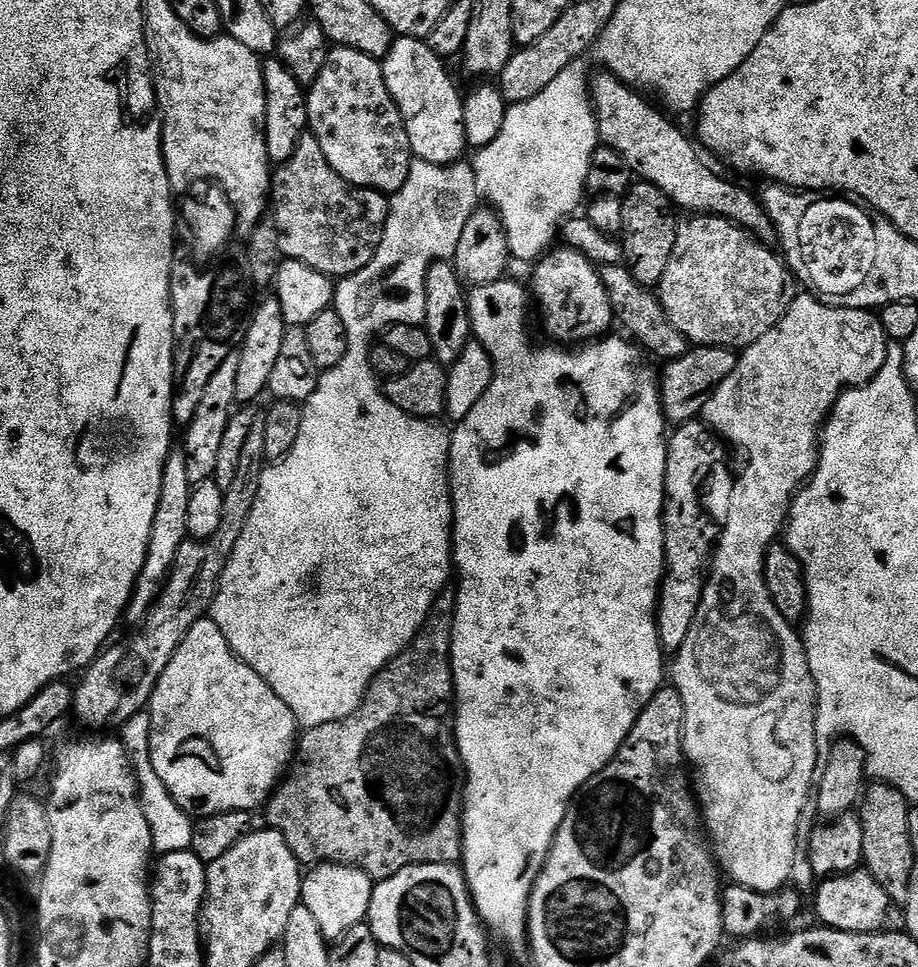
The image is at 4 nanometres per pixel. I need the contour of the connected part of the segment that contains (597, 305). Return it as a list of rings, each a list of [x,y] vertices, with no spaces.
[[[556,246],[540,257],[535,268],[530,292],[535,307],[536,304],[540,307],[545,330],[556,339],[553,341],[596,342],[609,331],[607,328],[614,324],[612,303],[597,265],[586,254],[567,246]]]

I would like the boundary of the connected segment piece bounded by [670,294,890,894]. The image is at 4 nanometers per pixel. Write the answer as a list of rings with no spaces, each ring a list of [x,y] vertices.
[[[797,295],[796,300],[786,310],[786,314],[758,342],[739,353],[734,374],[726,378],[716,388],[714,395],[706,402],[702,413],[703,419],[709,428],[715,430],[725,441],[733,440],[738,447],[744,448],[748,455],[748,465],[740,472],[736,485],[732,488],[732,497],[728,500],[728,517],[722,520],[722,531],[718,536],[718,543],[710,556],[710,575],[707,577],[702,602],[694,620],[694,626],[686,638],[686,642],[675,653],[676,665],[671,665],[670,680],[678,690],[684,707],[684,755],[687,763],[694,769],[694,791],[698,797],[702,819],[705,829],[714,845],[714,855],[719,867],[732,875],[731,879],[737,884],[746,886],[755,892],[773,894],[781,891],[784,884],[792,876],[792,867],[796,864],[796,831],[800,828],[800,819],[804,816],[804,807],[809,807],[810,797],[814,792],[814,785],[818,780],[818,760],[816,764],[816,683],[812,677],[812,666],[808,658],[808,649],[805,648],[801,633],[774,606],[774,598],[770,598],[770,590],[766,586],[764,577],[764,563],[773,544],[777,543],[776,536],[785,531],[788,523],[788,513],[792,510],[792,501],[797,492],[807,485],[816,471],[816,463],[820,460],[820,442],[822,429],[832,414],[836,400],[847,389],[859,388],[862,384],[869,384],[882,370],[888,357],[889,338],[879,315],[875,311],[863,308],[836,308],[833,304],[817,298],[815,295]]]

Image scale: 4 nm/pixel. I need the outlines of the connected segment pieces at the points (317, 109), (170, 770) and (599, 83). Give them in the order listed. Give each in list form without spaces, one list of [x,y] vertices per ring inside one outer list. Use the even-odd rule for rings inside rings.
[[[333,47],[328,53],[322,73],[309,87],[307,100],[309,131],[318,138],[322,152],[338,174],[342,174],[354,186],[372,188],[376,192],[391,194],[402,190],[414,157],[402,114],[384,81],[381,61],[348,47]]]
[[[210,618],[198,621],[178,646],[170,666],[162,670],[150,705],[150,758],[166,790],[193,818],[223,812],[252,812],[276,791],[294,759],[298,725],[290,706],[270,690],[257,672],[250,670],[230,650],[222,630]]]
[[[597,71],[590,80],[590,95],[592,107],[596,110],[596,122],[600,125],[600,138],[607,147],[624,155],[631,166],[633,173],[638,174],[639,179],[645,184],[658,186],[677,209],[685,208],[688,214],[711,214],[721,216],[739,224],[747,232],[751,232],[758,240],[772,246],[777,243],[776,228],[770,217],[767,216],[757,193],[747,192],[740,184],[731,184],[724,176],[719,176],[706,161],[700,157],[701,149],[697,141],[692,140],[676,124],[671,124],[654,105],[647,95],[641,94],[637,89],[626,85],[612,72]]]

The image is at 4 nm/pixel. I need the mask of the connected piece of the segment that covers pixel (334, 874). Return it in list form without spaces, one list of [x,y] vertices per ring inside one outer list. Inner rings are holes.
[[[318,864],[309,872],[300,885],[300,898],[306,910],[314,914],[325,940],[340,940],[351,928],[367,921],[374,887],[371,876],[348,864]]]

